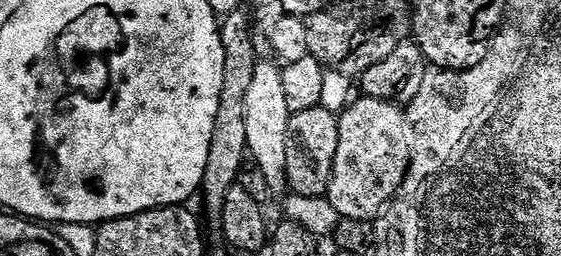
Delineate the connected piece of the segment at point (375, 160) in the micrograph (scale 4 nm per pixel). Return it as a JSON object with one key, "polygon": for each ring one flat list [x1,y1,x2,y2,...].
{"polygon":[[365,97,355,98,341,112,338,120,338,148,328,188,328,198,339,217,373,220,381,216,387,204,401,192,413,153,414,128,410,126,409,114,399,104]]}

